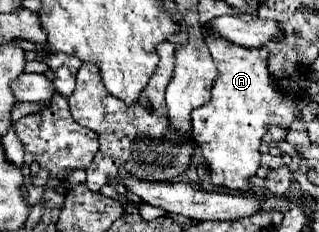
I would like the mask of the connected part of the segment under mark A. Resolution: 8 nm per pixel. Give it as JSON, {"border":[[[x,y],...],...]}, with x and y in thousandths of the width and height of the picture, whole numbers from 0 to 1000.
{"border":[[[646,159],[646,194],[665,228],[683,332],[677,366],[665,366],[665,427],[602,478],[602,591],[633,651],[658,772],[677,806],[784,823],[784,772],[815,728],[821,659],[809,634],[840,573],[840,539],[865,530],[909,547],[928,522],[928,444],[903,401],[853,375],[840,228],[821,203],[759,211],[683,159]]]}

